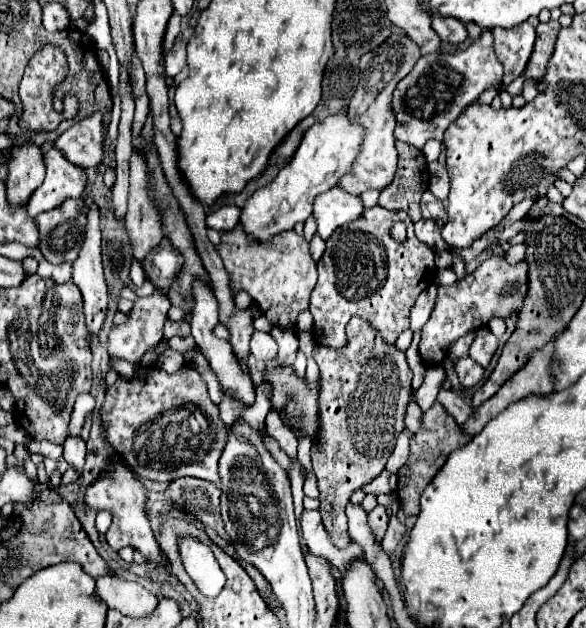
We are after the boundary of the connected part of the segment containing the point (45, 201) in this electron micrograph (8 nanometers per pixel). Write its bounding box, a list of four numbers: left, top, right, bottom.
[28,150,88,218]

